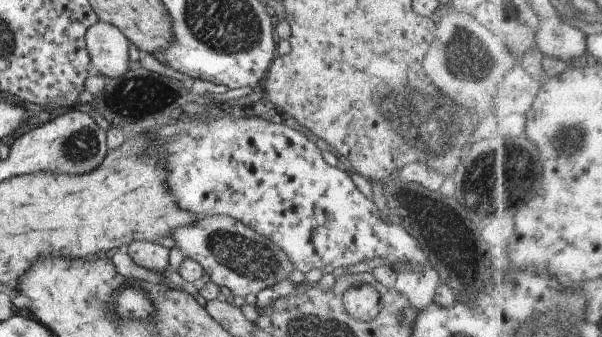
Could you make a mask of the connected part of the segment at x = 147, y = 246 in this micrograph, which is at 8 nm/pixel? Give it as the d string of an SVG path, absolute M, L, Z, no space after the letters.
M133 241L126 246L127 254L137 266L152 271L168 271L168 248L151 241Z

